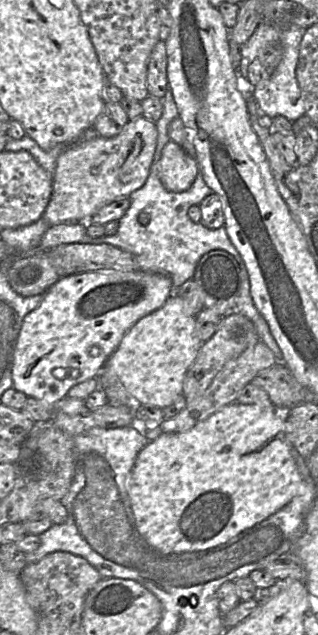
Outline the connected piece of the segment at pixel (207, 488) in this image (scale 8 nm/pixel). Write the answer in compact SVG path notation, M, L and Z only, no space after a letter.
M229 404L188 431L162 433L138 454L127 494L136 527L163 553L193 552L219 546L286 506L299 494L297 450L289 440L285 411L256 404Z

